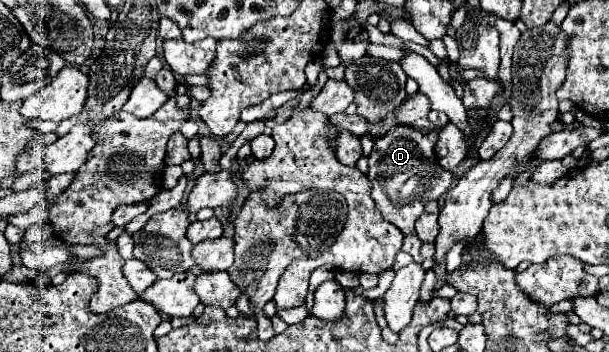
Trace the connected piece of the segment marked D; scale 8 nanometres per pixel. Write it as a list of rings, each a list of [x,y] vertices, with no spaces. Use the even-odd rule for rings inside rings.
[[[396,126],[390,134],[374,142],[374,150],[368,158],[370,172],[368,178],[372,182],[372,198],[382,212],[382,216],[400,228],[404,234],[404,246],[402,250],[408,252],[414,262],[422,262],[420,256],[420,238],[414,232],[414,220],[424,212],[424,204],[428,200],[440,198],[450,186],[452,186],[452,174],[438,166],[434,156],[434,144],[438,134],[420,134],[414,128],[408,126]],[[410,178],[418,178],[416,186],[410,190]]]

